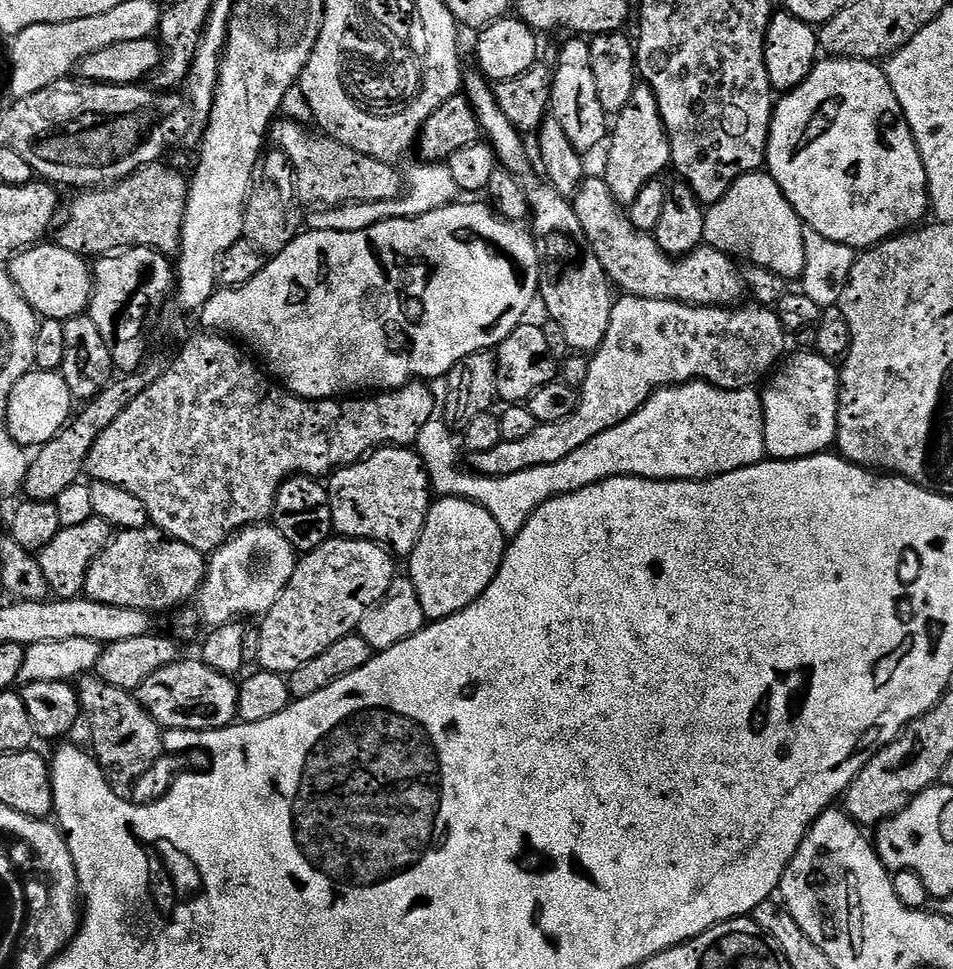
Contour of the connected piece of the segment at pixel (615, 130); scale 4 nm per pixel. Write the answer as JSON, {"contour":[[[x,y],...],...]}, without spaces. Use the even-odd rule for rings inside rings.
{"contour":[[[636,87],[630,102],[626,102],[626,110],[622,110],[611,125],[607,148],[608,165],[602,169],[602,175],[610,186],[610,194],[614,194],[614,198],[622,206],[632,204],[634,198],[642,194],[642,186],[657,179],[661,175],[659,172],[671,165],[672,151],[668,132],[664,129],[662,114],[651,88]]]}

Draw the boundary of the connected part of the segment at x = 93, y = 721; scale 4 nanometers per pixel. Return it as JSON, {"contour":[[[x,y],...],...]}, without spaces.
{"contour":[[[101,682],[79,685],[80,706],[83,715],[88,716],[88,728],[92,731],[91,755],[95,756],[106,782],[118,796],[127,797],[128,791],[155,766],[160,760],[160,751],[164,748],[164,736],[160,724],[140,704],[139,699],[131,691],[119,689]]]}

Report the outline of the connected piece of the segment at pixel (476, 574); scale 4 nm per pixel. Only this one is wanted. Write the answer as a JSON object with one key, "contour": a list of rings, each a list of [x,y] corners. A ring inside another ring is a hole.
{"contour":[[[445,495],[428,510],[422,538],[407,561],[425,621],[450,618],[470,606],[490,586],[504,561],[506,537],[488,511],[469,500]]]}

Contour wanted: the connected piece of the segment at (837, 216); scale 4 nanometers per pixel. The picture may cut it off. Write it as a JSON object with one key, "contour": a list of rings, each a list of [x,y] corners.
{"contour":[[[821,59],[811,74],[794,91],[783,93],[775,101],[768,139],[766,171],[774,178],[774,182],[778,182],[790,206],[794,206],[794,210],[807,227],[818,230],[818,234],[822,234],[822,238],[830,238],[830,242],[842,242],[842,246],[850,246],[857,250],[867,250],[881,244],[883,240],[891,240],[897,234],[915,229],[923,221],[920,219],[924,215],[927,217],[930,212],[926,166],[922,166],[922,154],[918,154],[914,134],[902,114],[902,106],[898,106],[898,98],[894,98],[894,90],[888,81],[887,71],[879,63],[870,60]]]}

